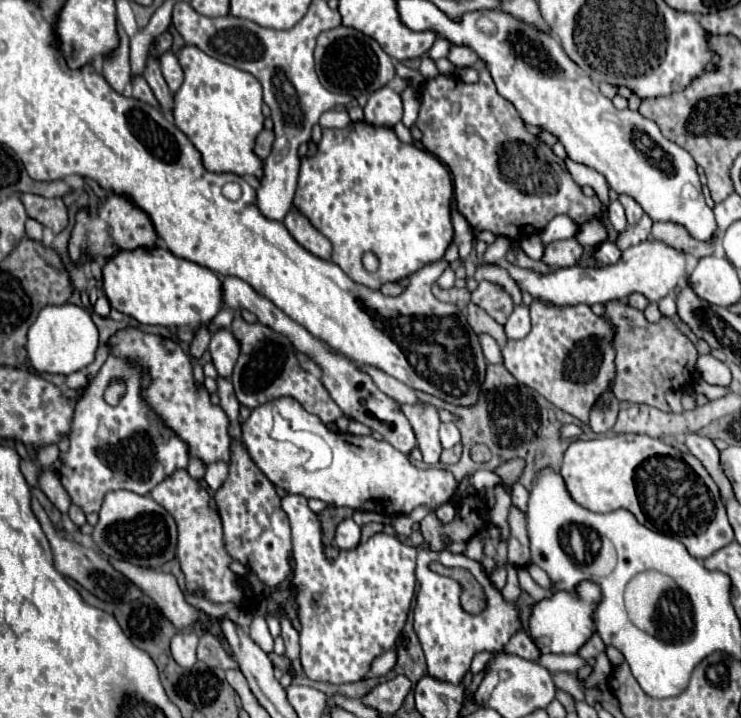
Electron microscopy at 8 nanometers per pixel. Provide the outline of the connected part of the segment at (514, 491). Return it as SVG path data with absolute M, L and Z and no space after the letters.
M514 482L510 486L510 496L512 496L512 504L518 506L524 512L526 510L526 504L528 504L528 490L520 482Z

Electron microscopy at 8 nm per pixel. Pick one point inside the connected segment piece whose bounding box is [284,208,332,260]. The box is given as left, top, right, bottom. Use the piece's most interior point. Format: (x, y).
(302, 231)

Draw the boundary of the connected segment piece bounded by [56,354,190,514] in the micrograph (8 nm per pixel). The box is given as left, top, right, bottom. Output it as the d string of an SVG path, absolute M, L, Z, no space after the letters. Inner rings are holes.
M110 354L76 404L70 448L60 452L60 468L56 472L72 504L80 506L86 514L98 512L104 494L110 490L122 488L136 494L150 494L156 484L188 466L188 444L182 438L176 438L176 434L172 434L160 416L144 402L144 386L148 386L148 374L144 368L128 358ZM112 378L124 378L128 386L128 392L118 406L104 402L104 390Z

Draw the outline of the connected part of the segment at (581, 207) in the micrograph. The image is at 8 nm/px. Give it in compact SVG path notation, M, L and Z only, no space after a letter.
M488 68L480 70L476 84L466 84L454 76L430 78L420 88L420 110L416 126L422 132L422 144L440 162L446 162L454 178L454 196L458 212L468 220L474 232L490 230L494 236L516 238L522 234L542 232L556 214L570 216L576 224L584 224L596 218L602 210L598 196L584 196L582 188L572 180L564 160L560 160L550 146L538 140L538 136L526 130L518 110L498 94Z

